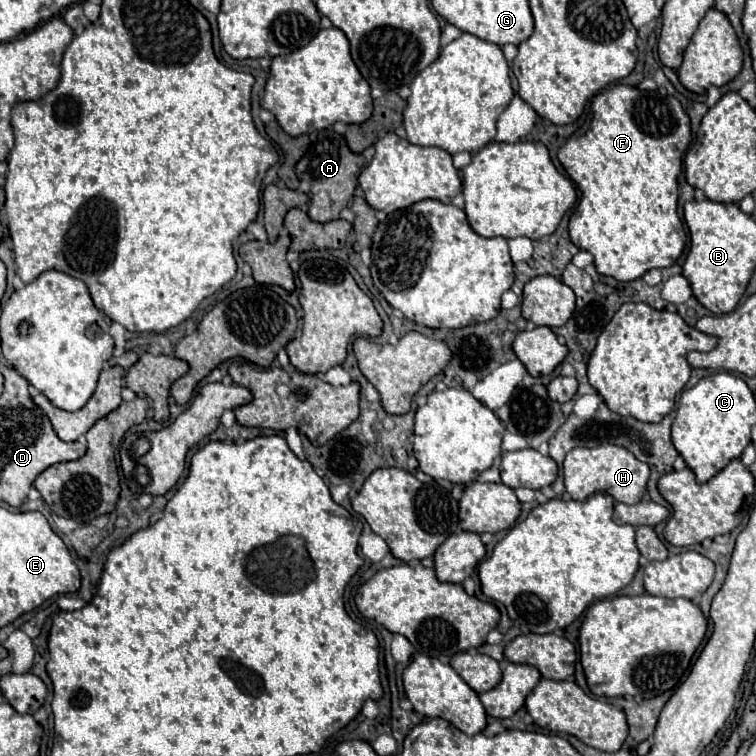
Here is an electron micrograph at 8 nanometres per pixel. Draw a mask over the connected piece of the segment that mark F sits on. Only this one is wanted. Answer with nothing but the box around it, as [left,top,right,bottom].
[557,85,689,281]

